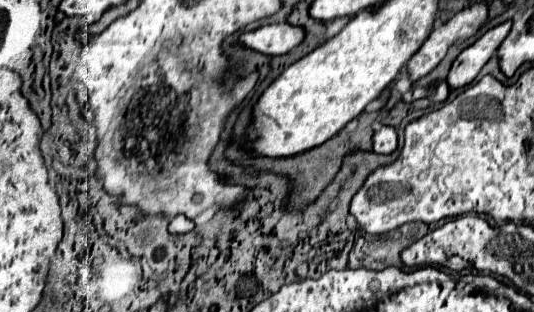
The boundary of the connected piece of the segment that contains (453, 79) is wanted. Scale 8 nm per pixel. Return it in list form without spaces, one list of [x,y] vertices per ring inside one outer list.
[[[505,21],[493,29],[489,29],[483,37],[479,37],[473,45],[469,45],[465,51],[459,53],[459,57],[453,61],[453,67],[447,75],[449,87],[457,89],[463,85],[469,85],[483,65],[491,59],[491,55],[497,51],[497,47],[503,43],[503,39],[509,35],[513,21]]]

